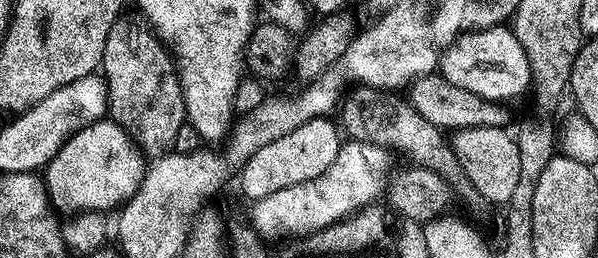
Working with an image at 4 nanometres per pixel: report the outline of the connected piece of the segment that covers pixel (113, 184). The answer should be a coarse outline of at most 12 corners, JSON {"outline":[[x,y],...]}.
{"outline":[[103,118],[44,169],[59,213],[121,209],[147,157]]}

